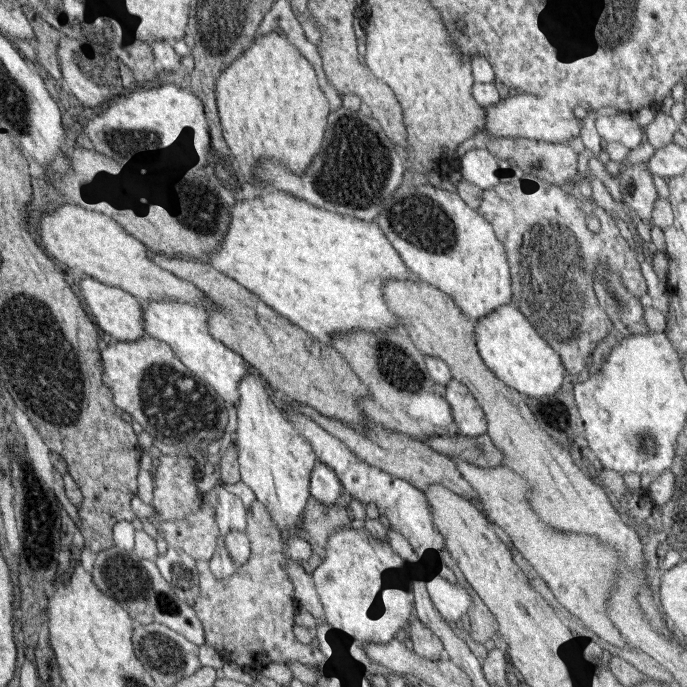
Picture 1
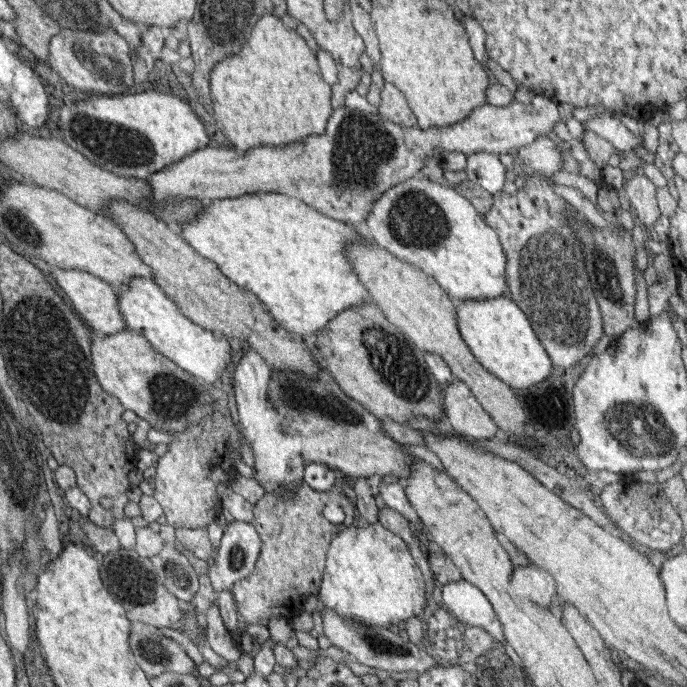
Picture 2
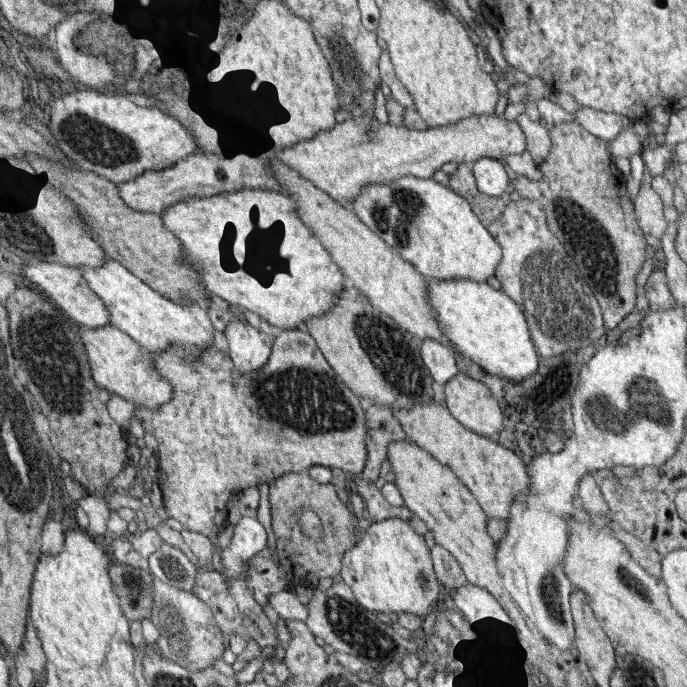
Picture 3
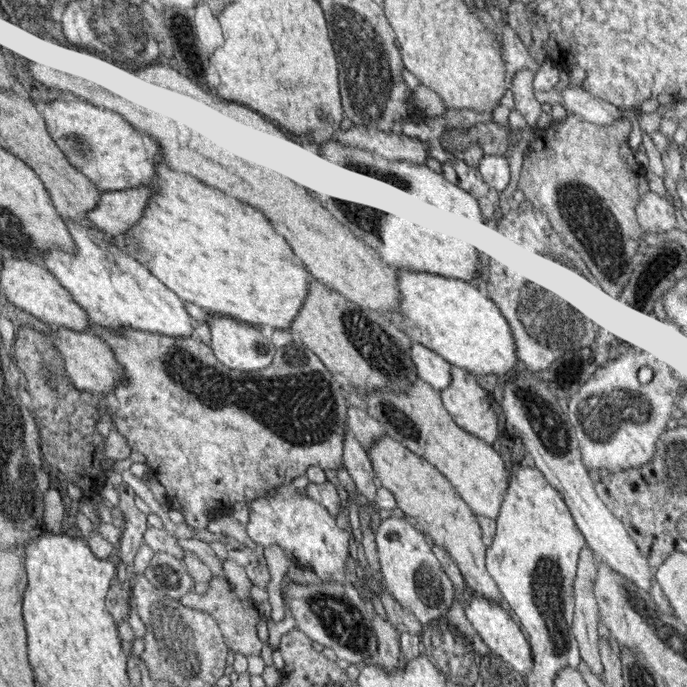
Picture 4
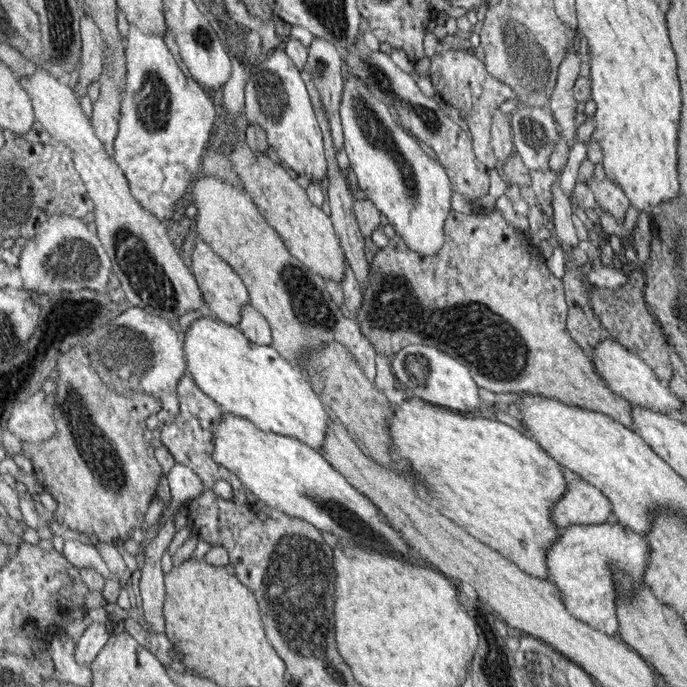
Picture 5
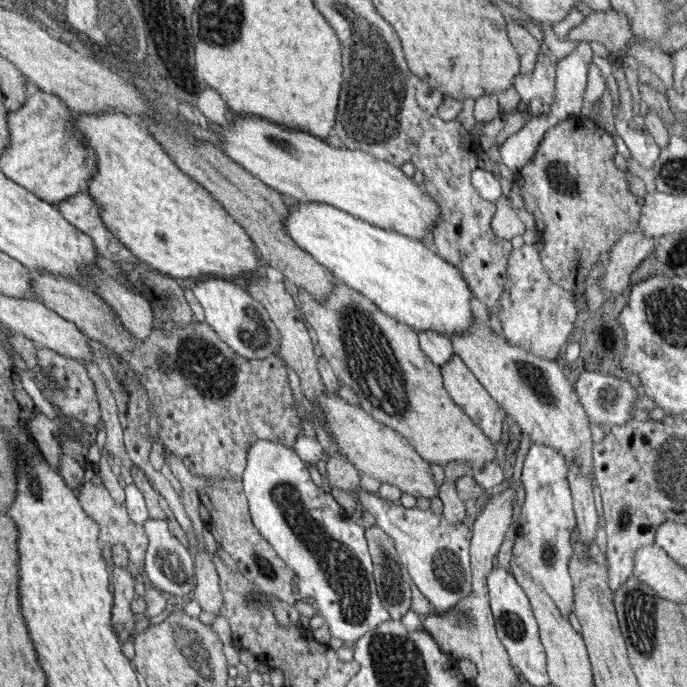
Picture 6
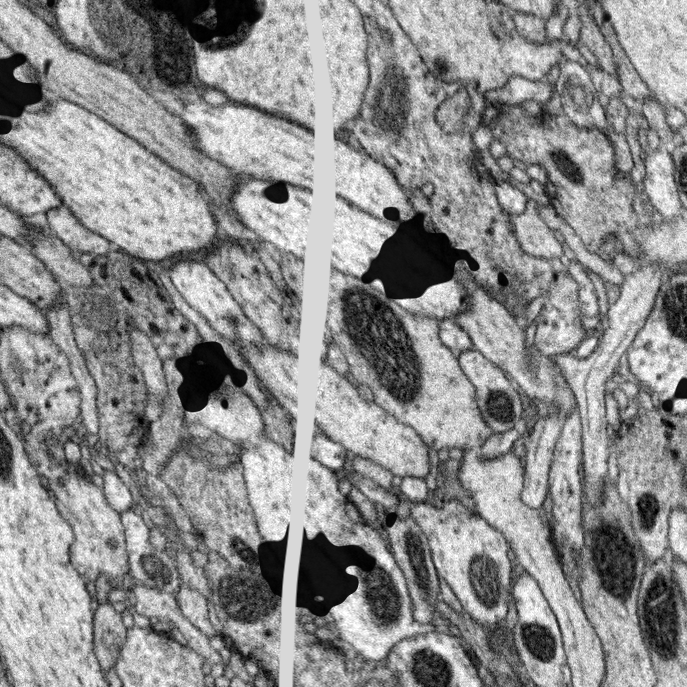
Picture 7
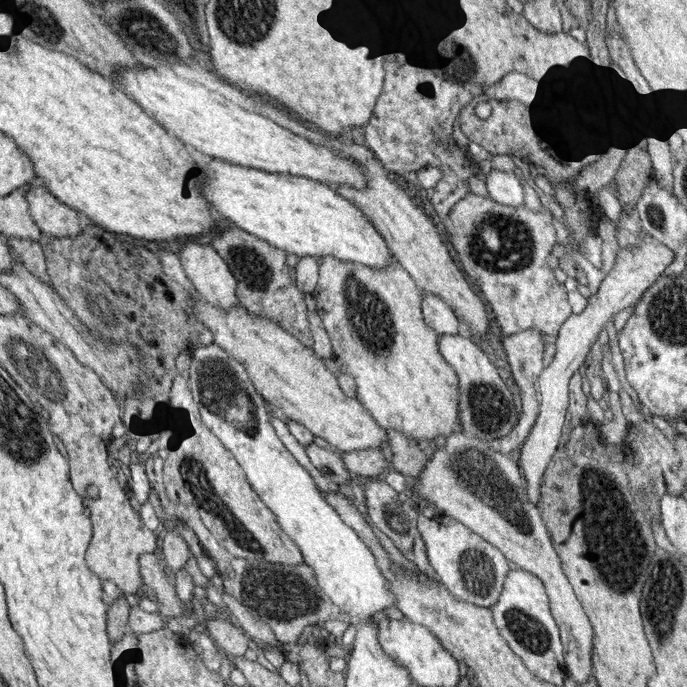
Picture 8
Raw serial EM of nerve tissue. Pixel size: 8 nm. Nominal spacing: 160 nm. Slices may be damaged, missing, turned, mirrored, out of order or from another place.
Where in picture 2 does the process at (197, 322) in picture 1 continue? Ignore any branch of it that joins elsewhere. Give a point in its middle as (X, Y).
(204, 354)

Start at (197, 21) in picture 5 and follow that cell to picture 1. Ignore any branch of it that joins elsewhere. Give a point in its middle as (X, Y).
(454, 601)

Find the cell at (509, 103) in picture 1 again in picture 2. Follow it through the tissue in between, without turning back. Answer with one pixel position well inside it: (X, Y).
(342, 174)

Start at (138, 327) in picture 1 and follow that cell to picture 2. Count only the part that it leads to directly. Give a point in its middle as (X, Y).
(97, 302)

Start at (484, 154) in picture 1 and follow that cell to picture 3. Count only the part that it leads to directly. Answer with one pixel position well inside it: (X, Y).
(491, 179)

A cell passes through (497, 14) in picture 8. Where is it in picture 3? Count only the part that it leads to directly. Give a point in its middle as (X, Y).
(435, 58)

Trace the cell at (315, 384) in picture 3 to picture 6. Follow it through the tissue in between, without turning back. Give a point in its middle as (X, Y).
(209, 406)

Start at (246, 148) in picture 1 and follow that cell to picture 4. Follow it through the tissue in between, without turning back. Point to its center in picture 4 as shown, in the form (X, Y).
(277, 58)

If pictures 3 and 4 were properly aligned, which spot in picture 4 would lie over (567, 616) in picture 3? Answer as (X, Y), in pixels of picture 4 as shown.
(561, 627)

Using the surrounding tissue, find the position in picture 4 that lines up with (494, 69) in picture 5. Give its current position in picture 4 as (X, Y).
(212, 636)

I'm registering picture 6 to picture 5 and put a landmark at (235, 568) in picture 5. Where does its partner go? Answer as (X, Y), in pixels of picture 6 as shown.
(430, 97)

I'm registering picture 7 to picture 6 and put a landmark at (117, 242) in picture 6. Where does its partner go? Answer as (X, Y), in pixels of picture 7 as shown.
(109, 243)

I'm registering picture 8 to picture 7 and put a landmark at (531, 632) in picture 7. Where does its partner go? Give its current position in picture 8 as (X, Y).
(517, 622)

